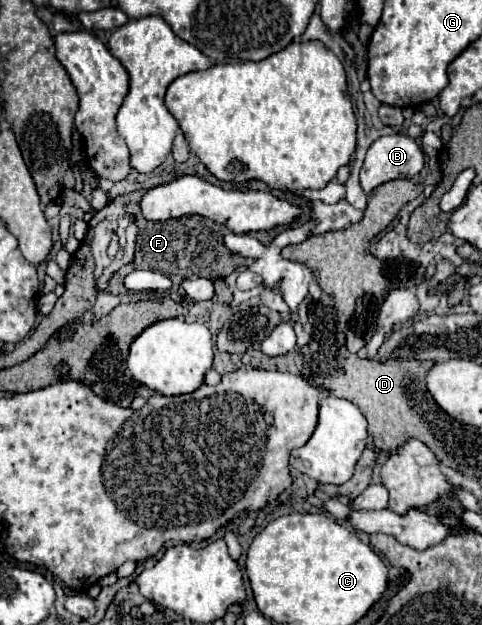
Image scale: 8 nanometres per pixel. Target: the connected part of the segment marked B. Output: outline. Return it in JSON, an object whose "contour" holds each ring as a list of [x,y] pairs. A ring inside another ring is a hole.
{"contour":[[[392,134],[378,138],[366,152],[360,184],[366,194],[376,186],[396,180],[412,178],[424,168],[424,154],[414,138],[406,134]]]}

